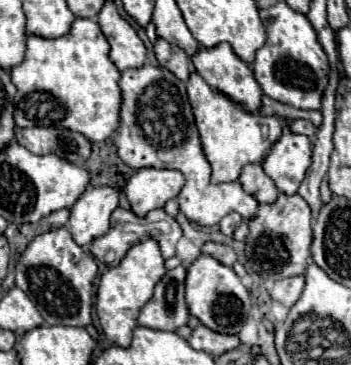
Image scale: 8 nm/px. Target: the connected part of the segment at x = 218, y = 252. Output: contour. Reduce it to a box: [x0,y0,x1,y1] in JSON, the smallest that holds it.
[201,242,237,266]

